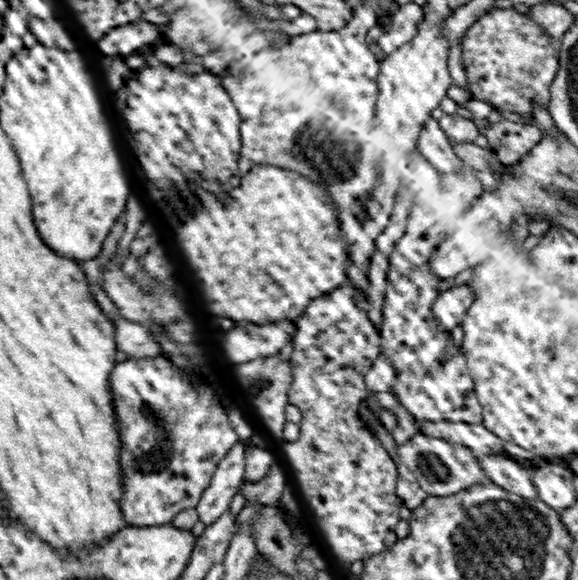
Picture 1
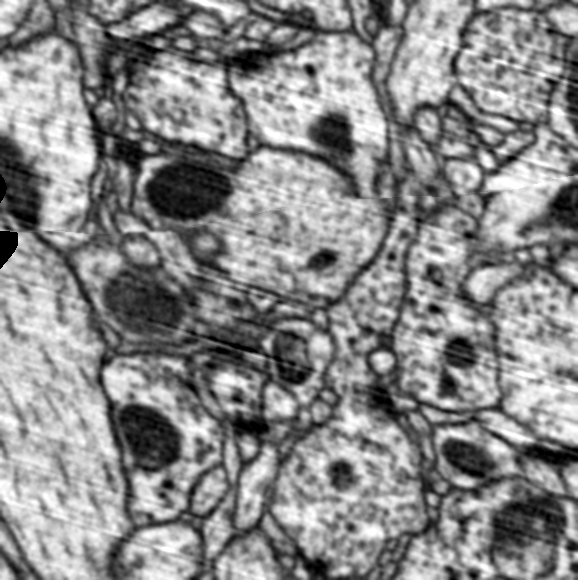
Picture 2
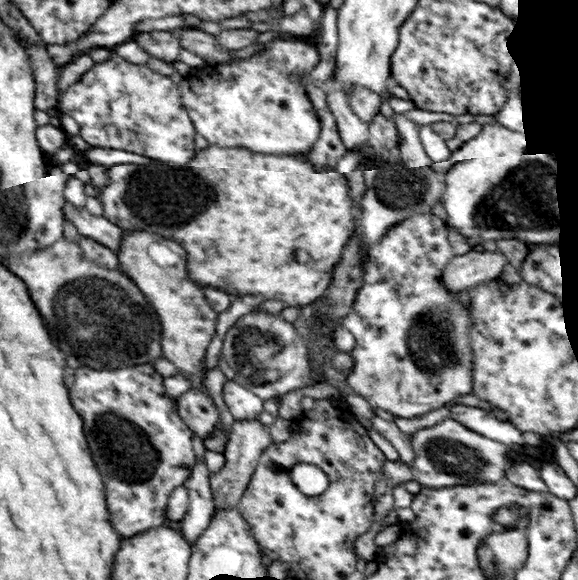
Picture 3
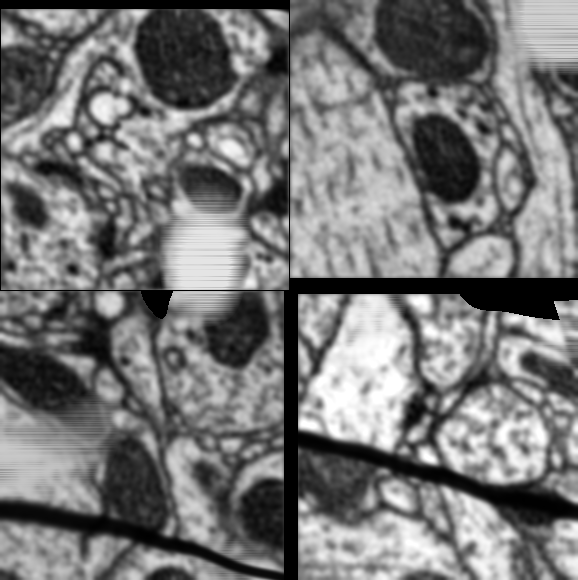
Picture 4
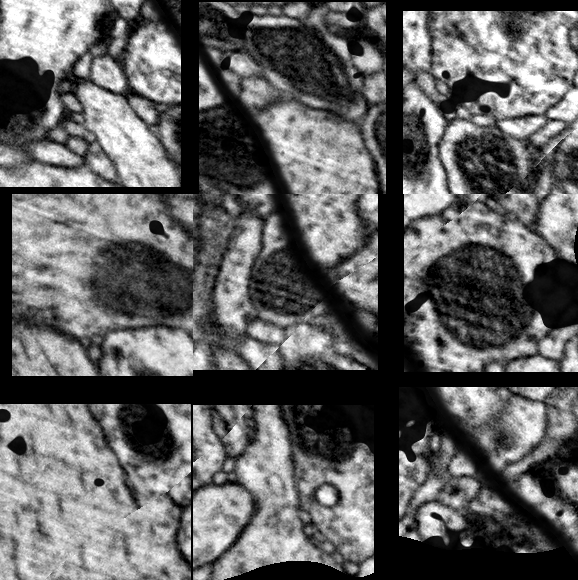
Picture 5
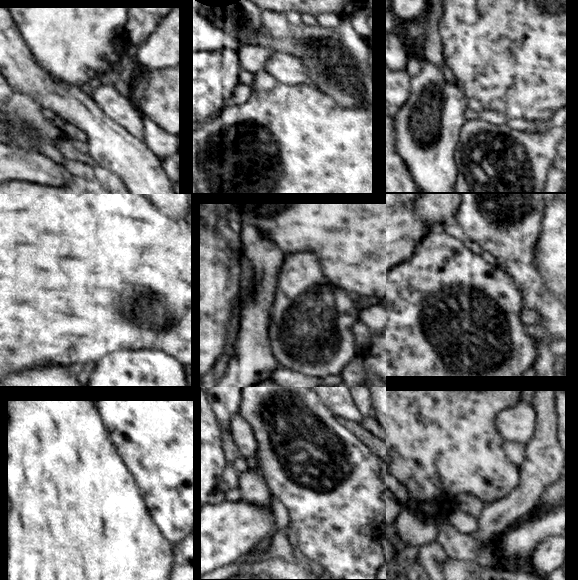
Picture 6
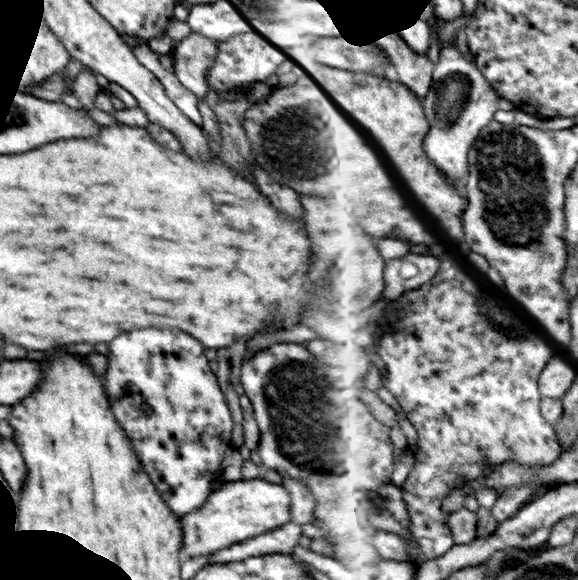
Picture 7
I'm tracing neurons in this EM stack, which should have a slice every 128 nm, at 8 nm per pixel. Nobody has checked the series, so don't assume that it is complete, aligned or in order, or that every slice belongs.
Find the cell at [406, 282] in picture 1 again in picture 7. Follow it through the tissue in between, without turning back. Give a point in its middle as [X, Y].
[466, 353]

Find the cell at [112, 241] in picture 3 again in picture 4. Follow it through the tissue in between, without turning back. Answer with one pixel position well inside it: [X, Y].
[396, 493]

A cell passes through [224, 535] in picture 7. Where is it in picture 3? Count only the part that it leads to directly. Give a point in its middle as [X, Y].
[151, 569]

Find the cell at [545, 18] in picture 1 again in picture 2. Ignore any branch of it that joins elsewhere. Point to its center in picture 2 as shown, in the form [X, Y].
[568, 20]

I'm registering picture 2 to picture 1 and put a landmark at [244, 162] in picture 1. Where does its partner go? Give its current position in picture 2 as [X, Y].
[250, 147]

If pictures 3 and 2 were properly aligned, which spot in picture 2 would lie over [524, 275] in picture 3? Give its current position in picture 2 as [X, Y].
[566, 286]

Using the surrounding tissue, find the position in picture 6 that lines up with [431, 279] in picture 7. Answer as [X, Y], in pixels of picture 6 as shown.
[389, 309]

